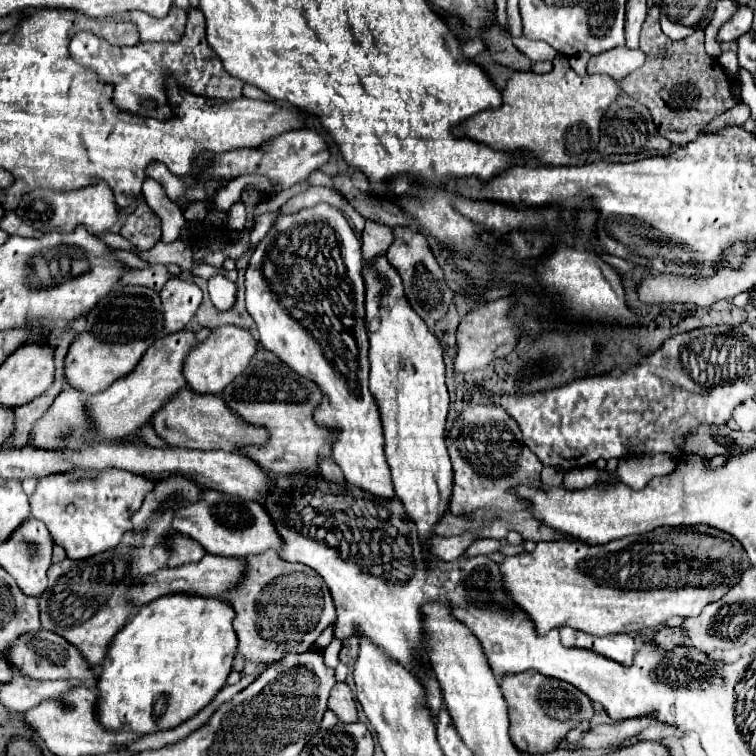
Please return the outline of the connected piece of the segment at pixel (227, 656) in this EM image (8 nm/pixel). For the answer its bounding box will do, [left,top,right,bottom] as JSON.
[98,594,238,734]

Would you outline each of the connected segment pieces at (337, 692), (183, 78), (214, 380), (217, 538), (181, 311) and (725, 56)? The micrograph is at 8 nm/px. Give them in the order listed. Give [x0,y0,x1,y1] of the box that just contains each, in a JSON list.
[[328,682,358,722],[70,8,244,120],[184,326,258,394],[174,490,282,558],[160,278,202,332],[718,50,738,78]]

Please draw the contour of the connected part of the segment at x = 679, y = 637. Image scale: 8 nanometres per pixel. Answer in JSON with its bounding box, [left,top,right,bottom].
[652,628,686,650]

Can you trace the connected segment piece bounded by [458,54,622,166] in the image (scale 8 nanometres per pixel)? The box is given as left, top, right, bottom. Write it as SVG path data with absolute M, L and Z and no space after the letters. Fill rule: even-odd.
M558 54L554 58L554 68L548 74L534 74L534 72L514 72L514 76L508 80L506 88L502 90L502 106L498 110L484 110L460 126L458 132L462 136L474 138L494 150L522 150L528 158L538 158L544 164L554 166L582 166L586 164L588 156L598 150L600 142L600 122L602 114L606 112L606 106L614 102L622 94L622 88L618 80L610 76L578 76L570 64L568 58Z

